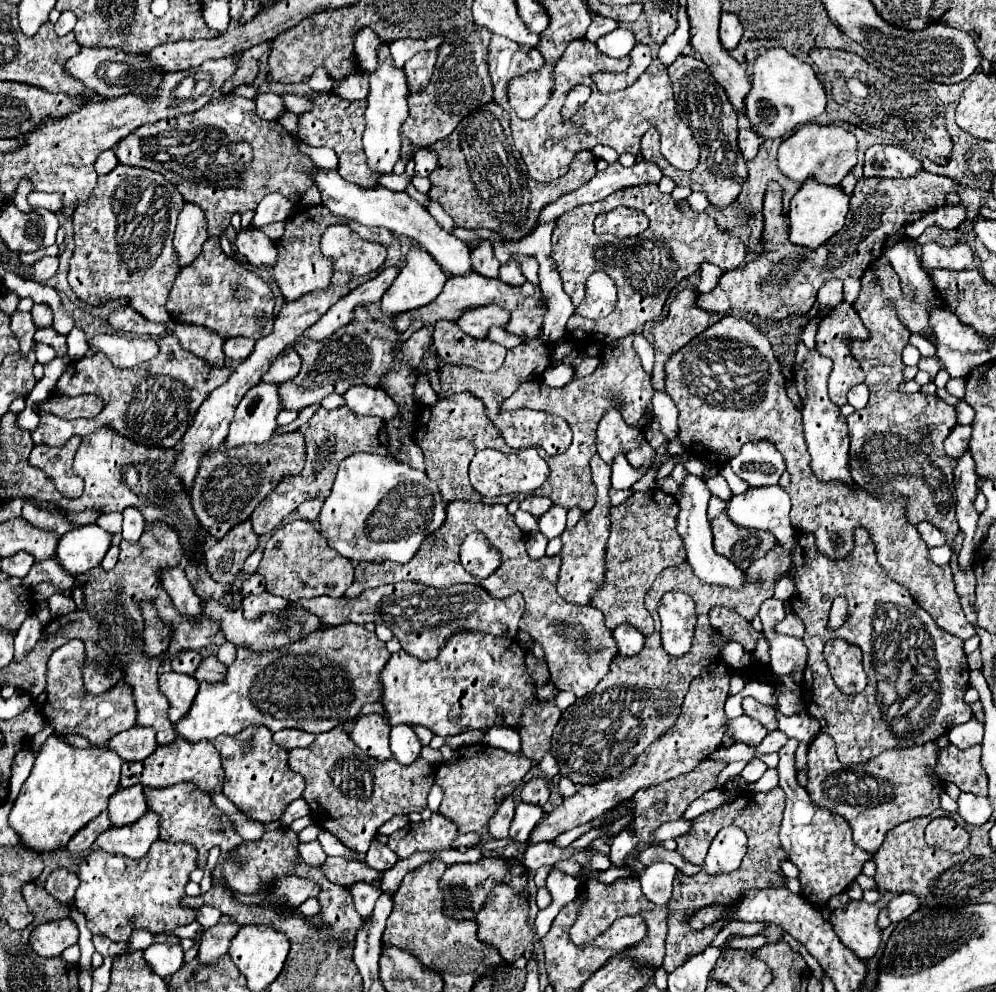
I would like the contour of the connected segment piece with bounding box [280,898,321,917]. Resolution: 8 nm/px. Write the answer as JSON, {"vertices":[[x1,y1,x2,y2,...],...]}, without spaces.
{"vertices":[[309,898,294,912,280,912,285,917,292,916,294,914,304,914,304,916,313,916,320,912,321,906,316,898]]}

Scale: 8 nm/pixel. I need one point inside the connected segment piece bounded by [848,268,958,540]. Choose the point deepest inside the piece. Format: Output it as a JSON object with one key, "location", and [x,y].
{"location":[896,450]}

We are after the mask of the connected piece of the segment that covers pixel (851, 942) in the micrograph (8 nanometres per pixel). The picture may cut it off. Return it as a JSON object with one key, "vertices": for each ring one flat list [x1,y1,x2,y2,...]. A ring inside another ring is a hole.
{"vertices":[[864,900,850,902,846,908,838,908,832,912,830,924,842,944,850,948,860,960,868,960,876,954,882,930,878,928,878,906,868,904]]}

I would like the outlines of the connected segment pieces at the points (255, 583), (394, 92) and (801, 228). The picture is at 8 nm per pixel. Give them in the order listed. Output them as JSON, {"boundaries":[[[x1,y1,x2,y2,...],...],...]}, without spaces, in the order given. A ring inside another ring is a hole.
{"boundaries":[[[258,572,251,575,250,579,243,582,241,592,244,597,248,595,259,595,266,590,266,582,262,575]],[[386,42,378,48,378,66,370,74,370,92,366,96,368,108,366,108,366,130,364,130,364,150,368,156,368,166,374,172,388,174,392,172,396,160,400,158,400,124,408,118,408,84,406,74,402,68,394,66,390,48]],[[806,180,804,186,800,188,798,196,792,198,790,204,790,230,788,230,788,238,792,244,796,246,804,246,804,248,818,248,822,246,830,236,834,236,846,220,848,214,848,196,838,188,838,186,826,186,826,184,818,184,816,180]]]}

